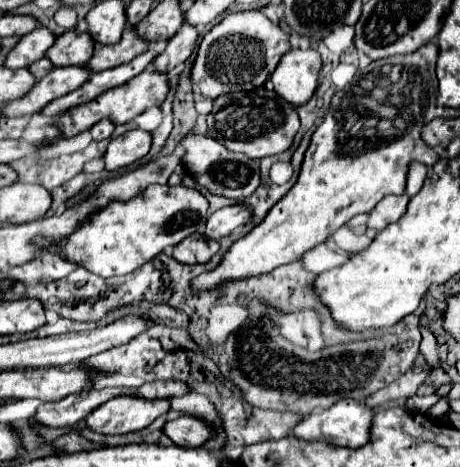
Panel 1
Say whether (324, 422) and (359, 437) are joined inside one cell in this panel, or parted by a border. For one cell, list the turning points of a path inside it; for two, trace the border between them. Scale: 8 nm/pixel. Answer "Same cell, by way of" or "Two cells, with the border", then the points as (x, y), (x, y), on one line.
Same cell, by way of (342, 435)

